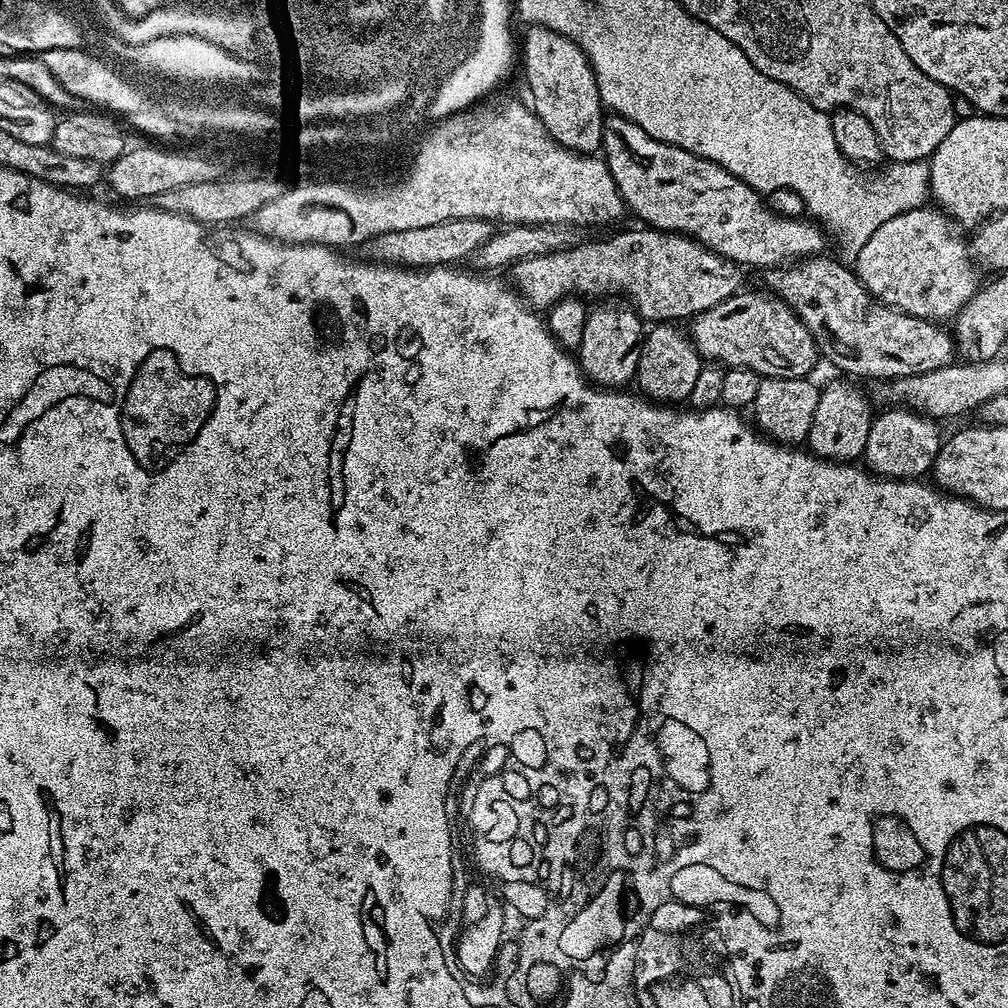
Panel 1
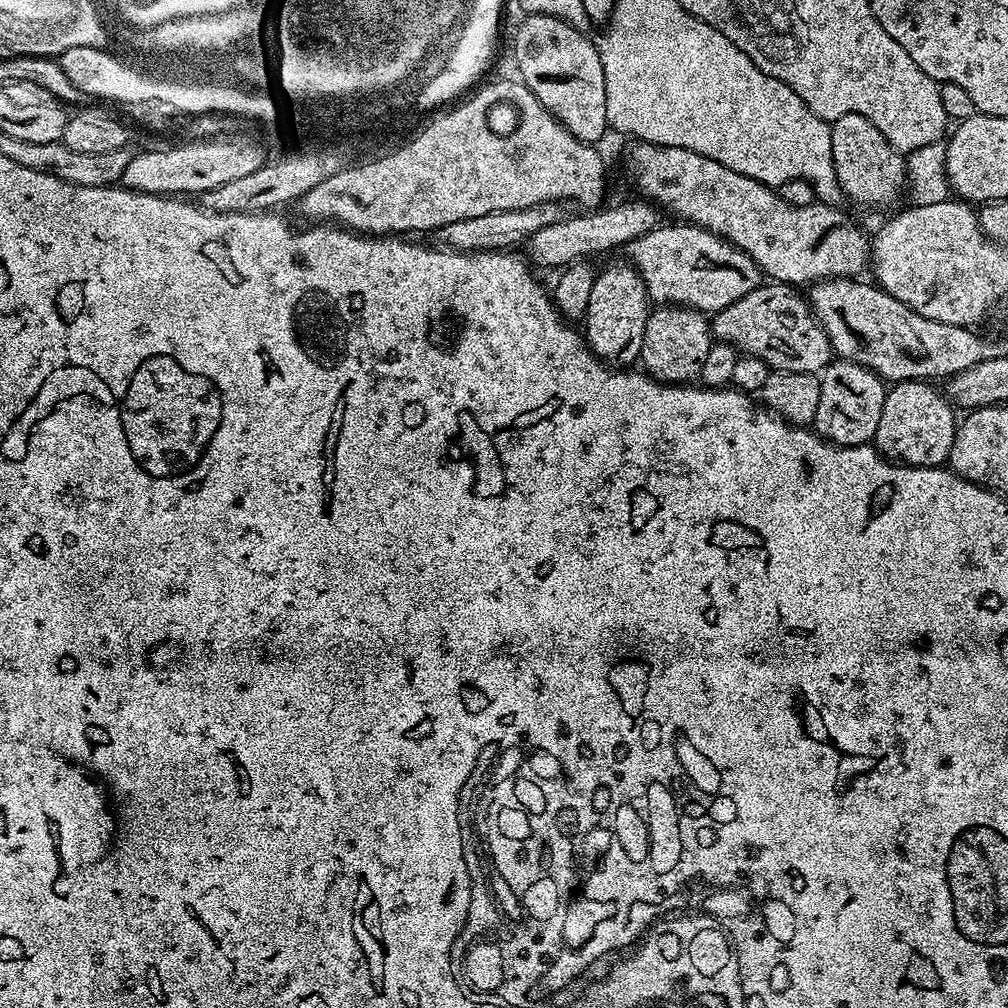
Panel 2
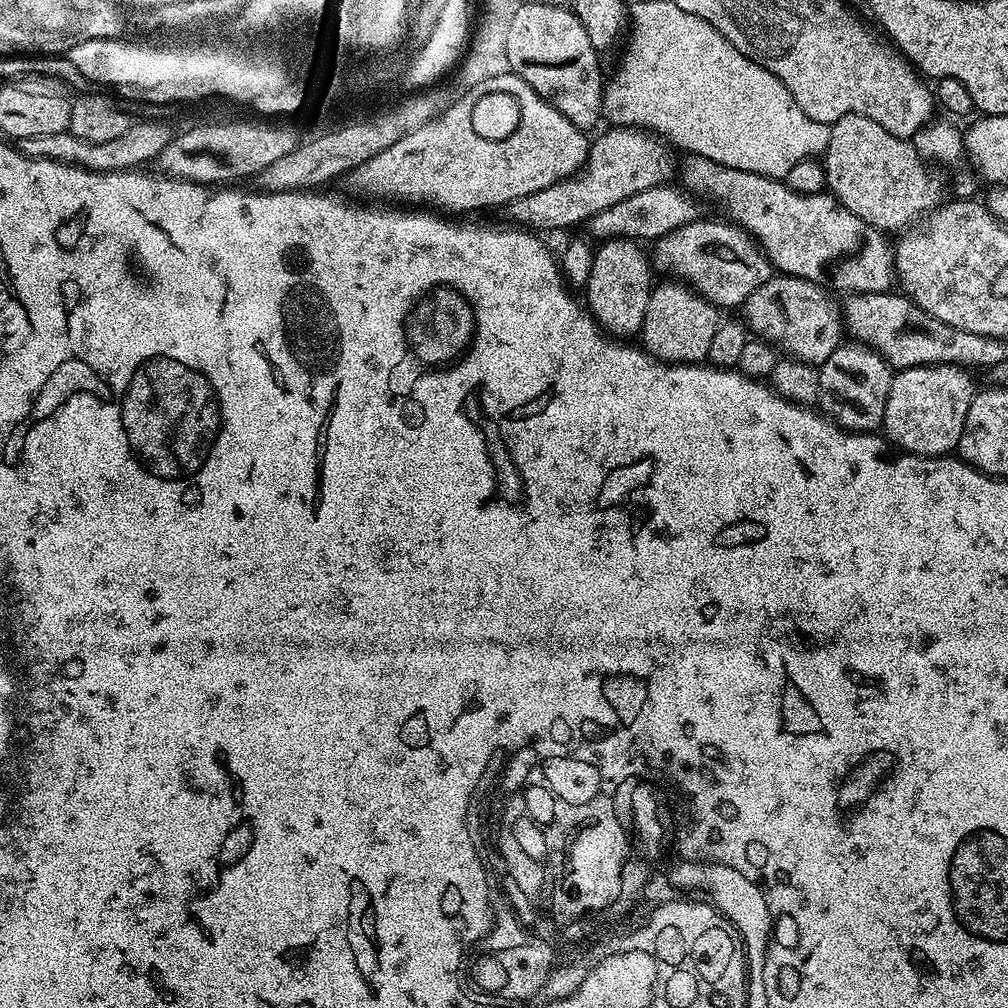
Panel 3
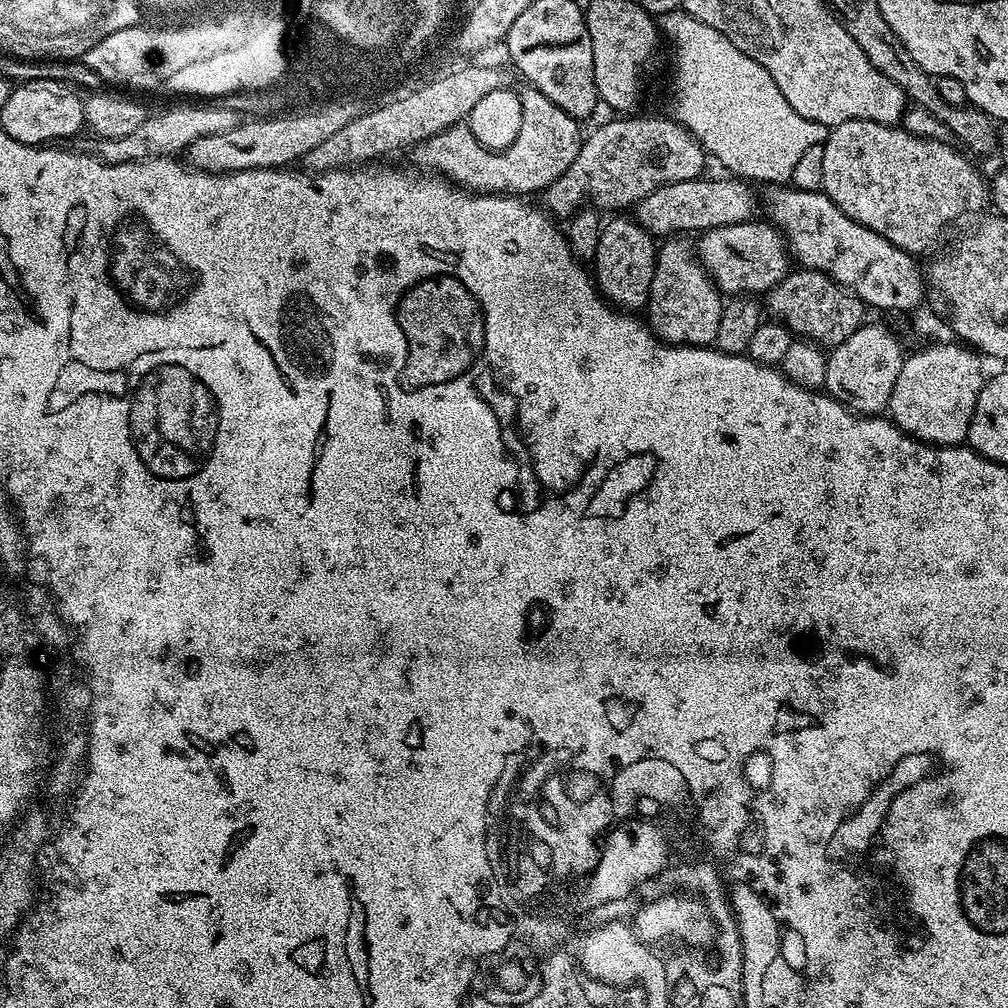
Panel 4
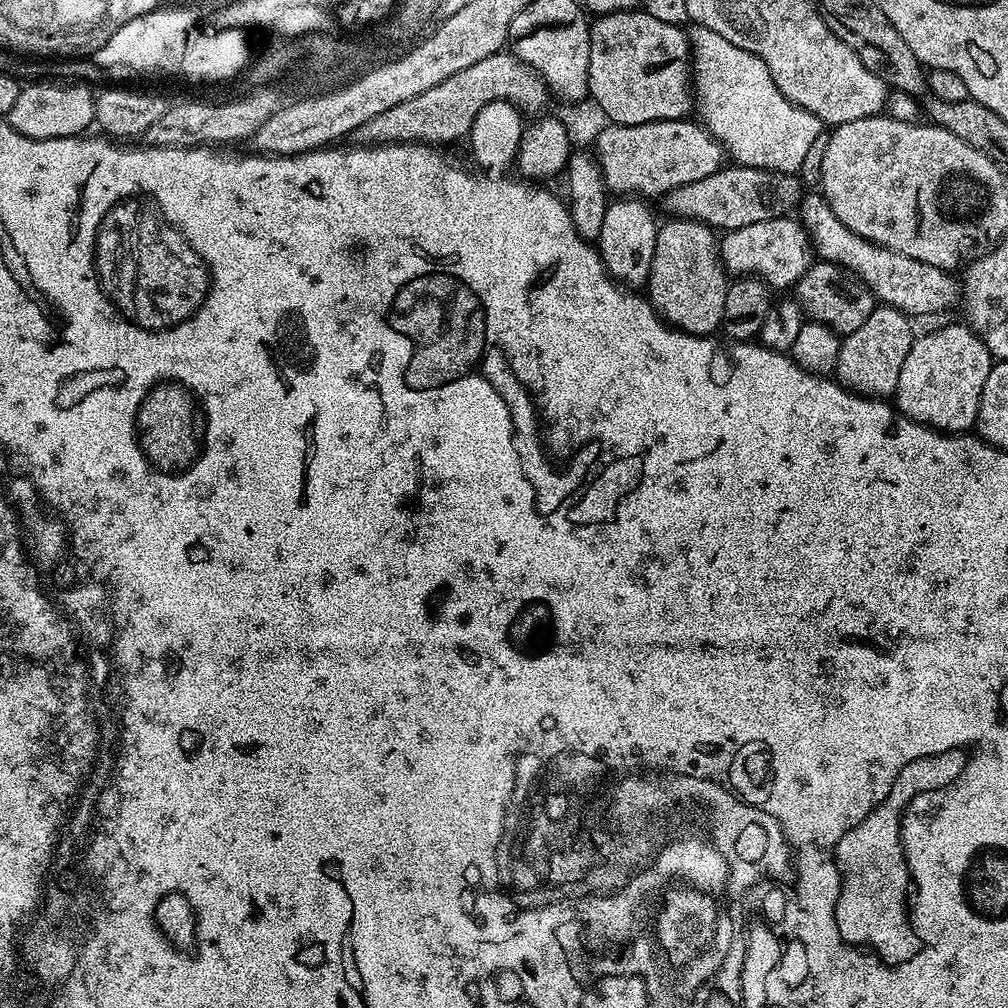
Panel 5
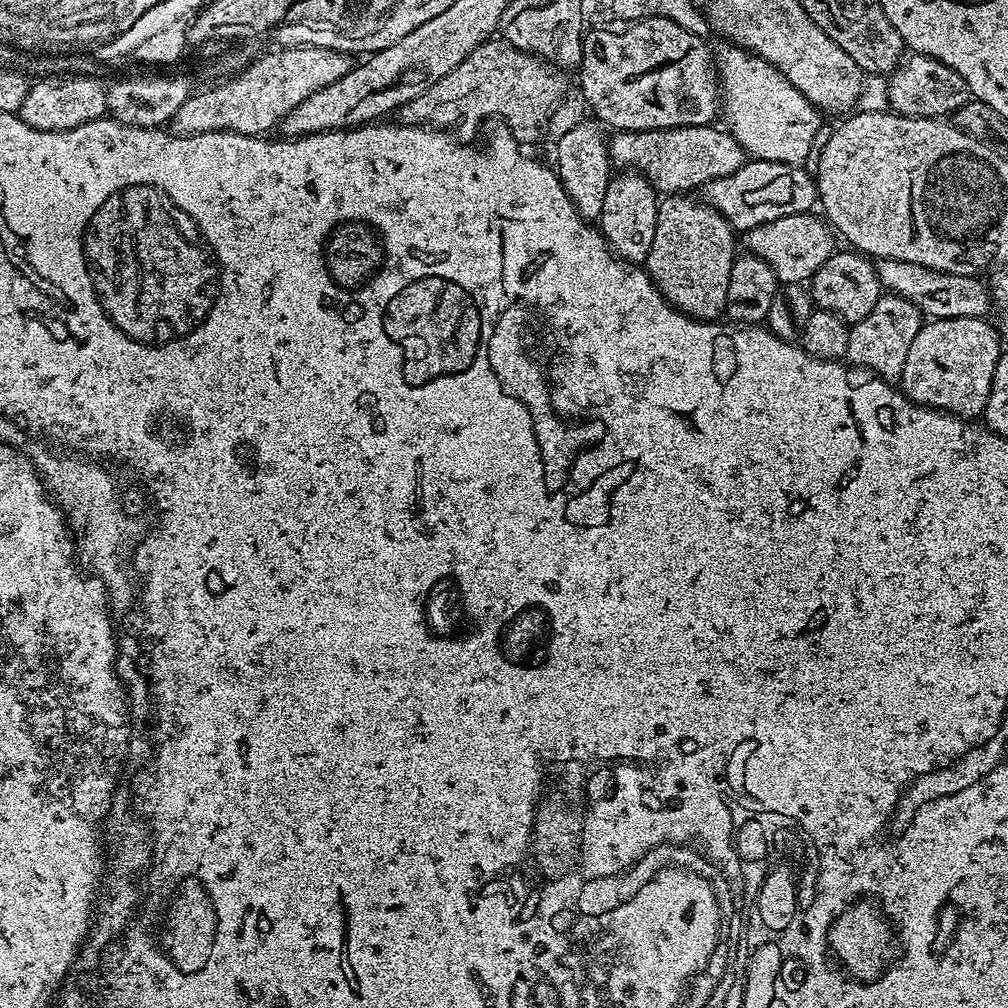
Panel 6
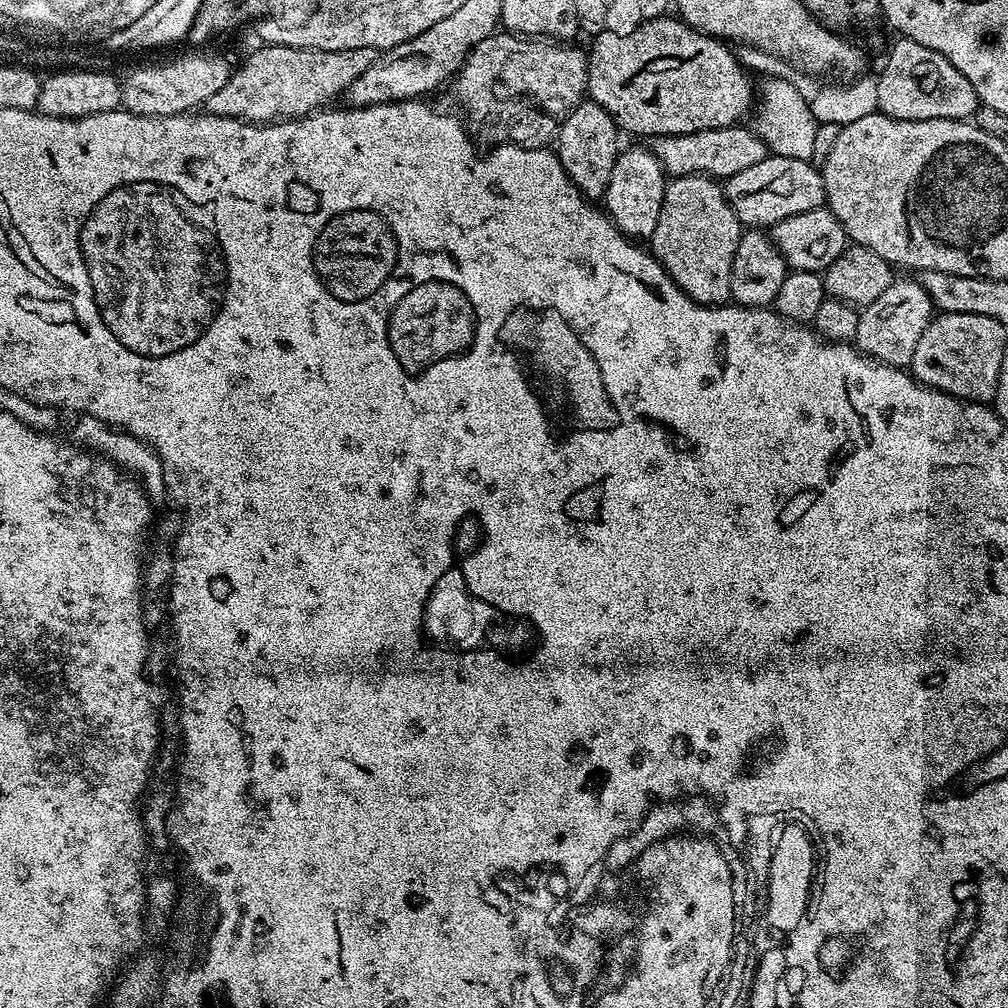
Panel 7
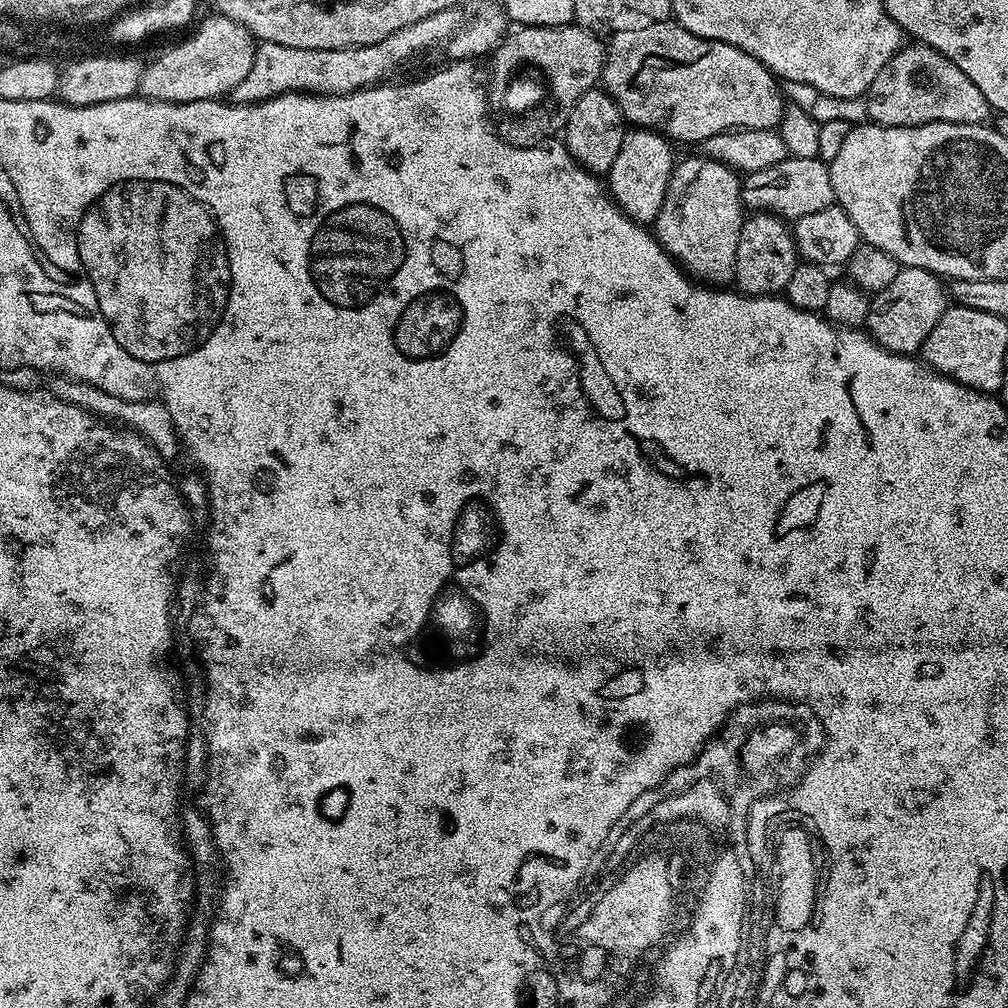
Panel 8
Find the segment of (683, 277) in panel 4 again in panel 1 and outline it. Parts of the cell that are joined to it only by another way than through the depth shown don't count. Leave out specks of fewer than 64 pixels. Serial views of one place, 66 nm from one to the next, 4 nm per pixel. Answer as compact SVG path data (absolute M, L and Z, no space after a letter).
M656 322L647 329L643 344L640 345L638 370L634 381L637 388L647 399L661 406L676 406L687 401L688 395L694 390L694 382L698 382L698 374L702 367L702 358L698 350L692 345L692 337L683 327L672 322Z

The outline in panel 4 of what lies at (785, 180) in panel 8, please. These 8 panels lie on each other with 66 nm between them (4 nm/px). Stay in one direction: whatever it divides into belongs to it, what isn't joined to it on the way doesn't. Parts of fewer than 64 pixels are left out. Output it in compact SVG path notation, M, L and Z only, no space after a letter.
M739 178L708 179L670 182L670 186L658 186L654 194L646 194L646 198L634 206L636 223L641 224L653 238L672 238L677 234L688 234L684 232L703 234L718 226L741 224L757 215L758 200L752 197L751 183Z

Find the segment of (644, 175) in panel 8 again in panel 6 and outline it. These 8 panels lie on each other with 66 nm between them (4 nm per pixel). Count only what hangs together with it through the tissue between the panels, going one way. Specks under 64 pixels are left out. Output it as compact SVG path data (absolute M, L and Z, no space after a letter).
M624 170L613 175L610 186L606 186L606 198L602 205L598 227L605 242L610 245L621 261L632 266L640 266L647 261L650 245L654 243L654 222L658 222L658 193L648 179L635 170Z

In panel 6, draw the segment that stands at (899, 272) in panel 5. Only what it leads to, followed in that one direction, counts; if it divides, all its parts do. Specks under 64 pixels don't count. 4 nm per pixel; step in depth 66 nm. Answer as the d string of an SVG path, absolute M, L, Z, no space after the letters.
M901 260L879 261L878 271L880 273L880 286L885 293L901 296L910 302L925 317L934 320L945 320L946 318L966 318L967 316L987 317L988 311L993 311L994 301L987 283L983 284L980 276L963 276L962 274L950 274L939 272L930 266L918 266L918 262L902 262Z

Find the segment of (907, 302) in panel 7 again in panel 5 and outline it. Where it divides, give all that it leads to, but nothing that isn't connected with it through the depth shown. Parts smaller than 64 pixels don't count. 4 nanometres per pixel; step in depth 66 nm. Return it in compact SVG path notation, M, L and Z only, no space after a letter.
M877 306L858 330L841 339L835 379L853 394L891 397L898 386L898 374L902 374L902 362L906 362L906 354L910 354L914 339L912 324L913 321L898 309Z

